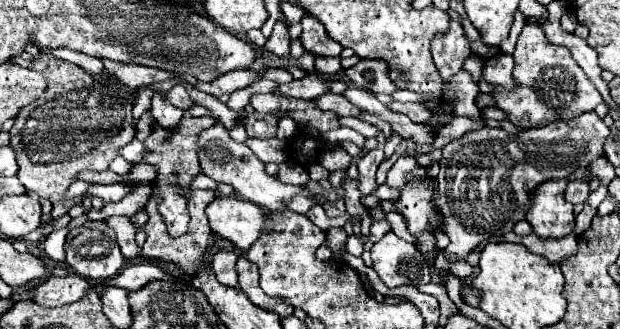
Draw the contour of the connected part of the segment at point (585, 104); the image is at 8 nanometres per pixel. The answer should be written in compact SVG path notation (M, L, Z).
M524 25L516 43L514 61L516 67L512 71L512 77L514 81L518 81L518 87L514 91L496 87L496 93L492 97L496 99L498 109L506 111L510 115L510 121L520 129L542 127L544 123L556 119L570 121L572 117L592 111L598 103L604 101L582 67L574 61L570 51L566 47L548 43L544 31L536 25Z

